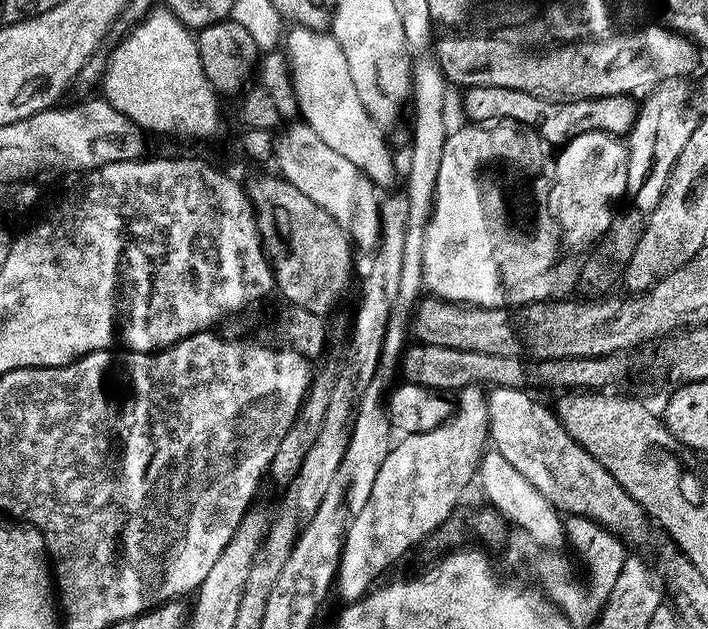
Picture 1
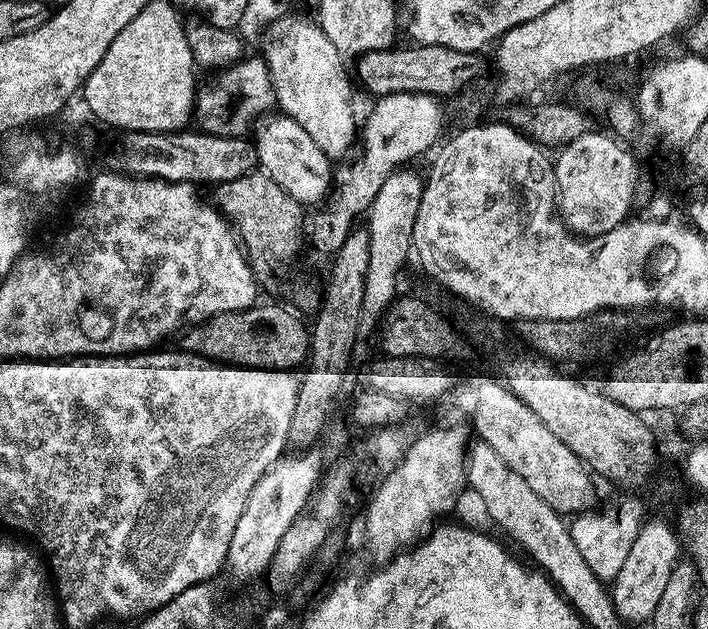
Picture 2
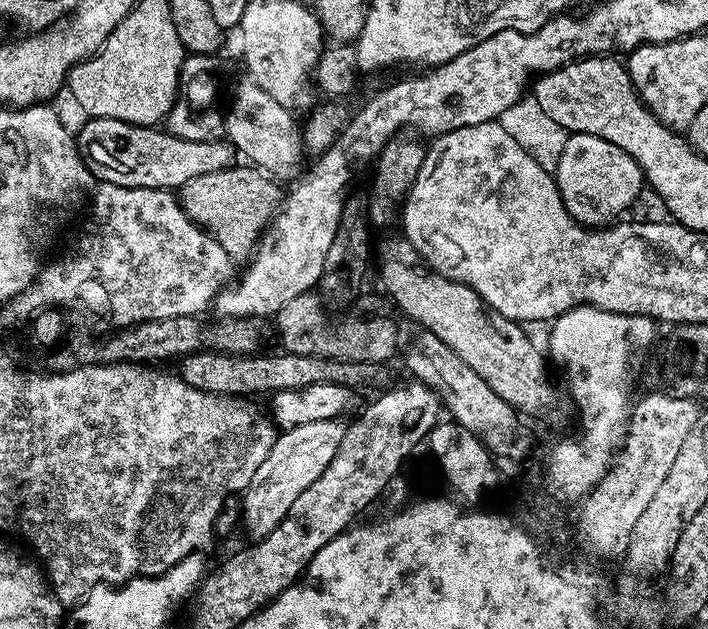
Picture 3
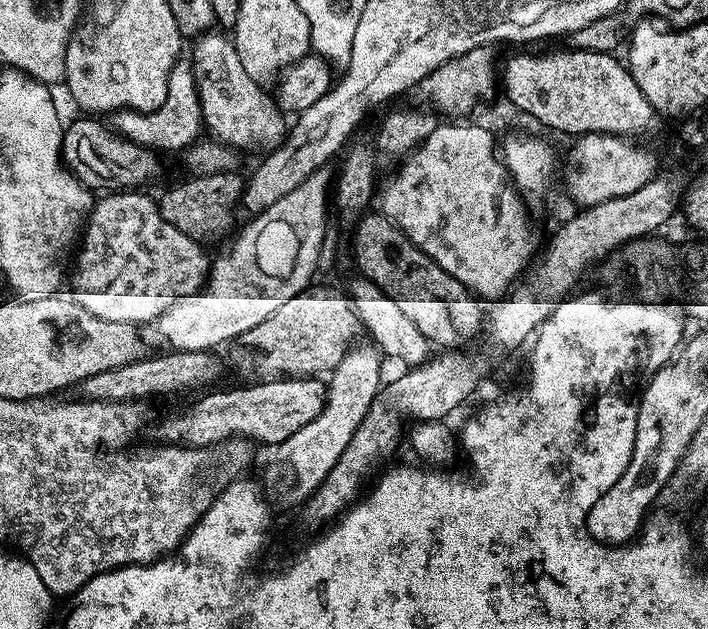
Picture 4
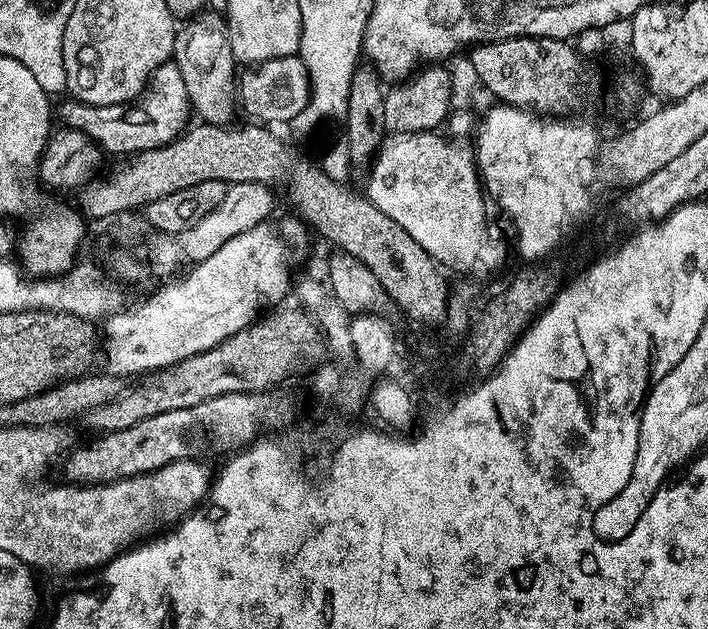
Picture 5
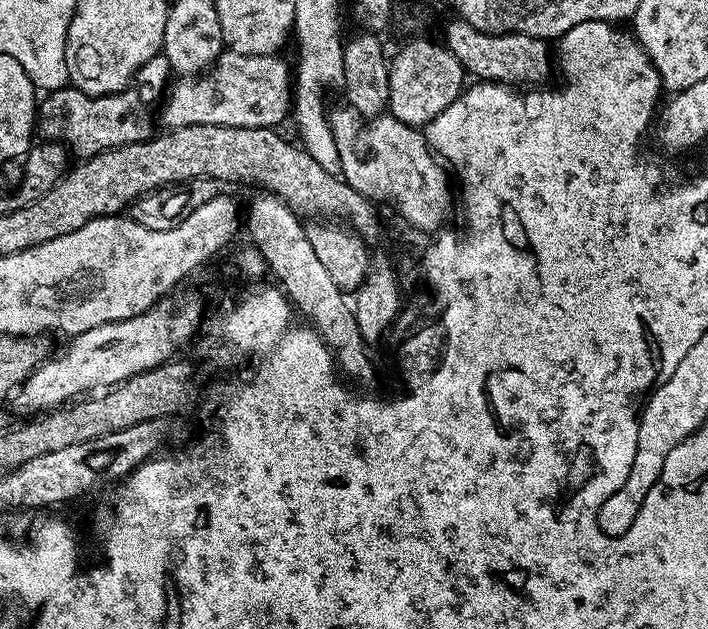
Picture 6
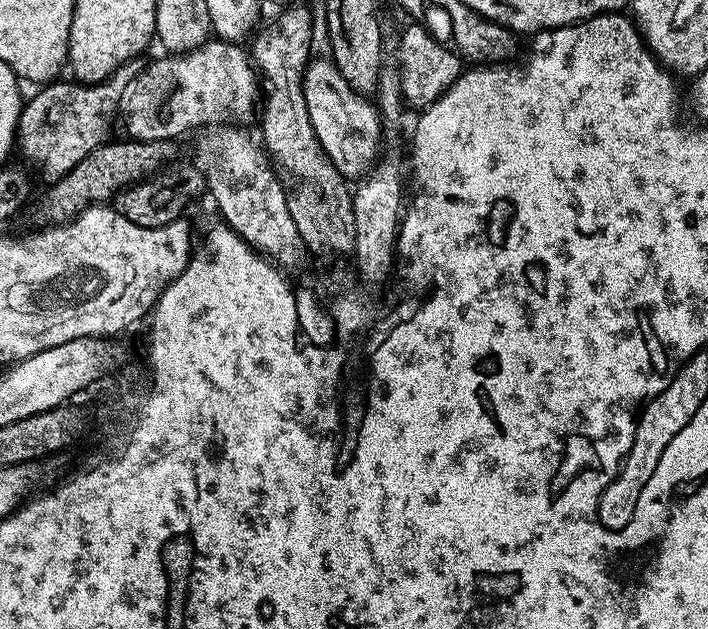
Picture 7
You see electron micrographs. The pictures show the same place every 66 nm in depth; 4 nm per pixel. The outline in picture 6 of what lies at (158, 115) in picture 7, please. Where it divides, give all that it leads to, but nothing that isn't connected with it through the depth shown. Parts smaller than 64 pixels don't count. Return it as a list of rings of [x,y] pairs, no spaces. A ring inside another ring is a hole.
[[[225,49],[211,70],[199,76],[179,77],[163,101],[162,120],[168,128],[190,125],[226,125],[235,128],[277,127],[291,107],[294,80],[291,67],[279,55],[238,54]]]

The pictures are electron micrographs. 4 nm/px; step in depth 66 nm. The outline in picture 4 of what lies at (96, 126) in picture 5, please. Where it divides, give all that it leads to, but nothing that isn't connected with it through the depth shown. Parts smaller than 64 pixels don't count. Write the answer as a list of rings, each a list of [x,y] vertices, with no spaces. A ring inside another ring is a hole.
[[[182,56],[172,67],[167,82],[166,100],[162,106],[150,112],[120,109],[111,115],[110,124],[123,137],[153,150],[177,150],[180,152],[195,143],[201,137],[204,125],[191,59]]]

